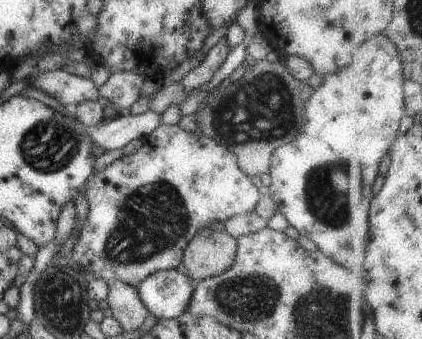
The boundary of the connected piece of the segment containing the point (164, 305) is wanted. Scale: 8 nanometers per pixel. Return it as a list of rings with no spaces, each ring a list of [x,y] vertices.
[[[182,269],[156,271],[136,286],[146,308],[157,319],[171,319],[186,312],[194,288]]]

